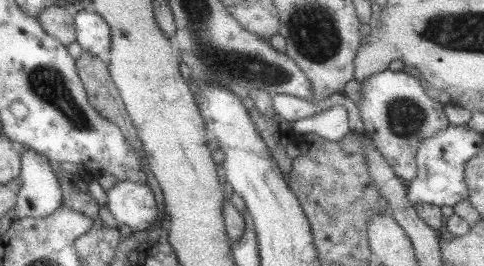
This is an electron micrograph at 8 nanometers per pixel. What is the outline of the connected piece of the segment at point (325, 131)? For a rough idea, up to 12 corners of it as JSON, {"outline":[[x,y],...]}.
{"outline":[[343,105],[291,122],[296,135],[339,141],[351,131]]}

